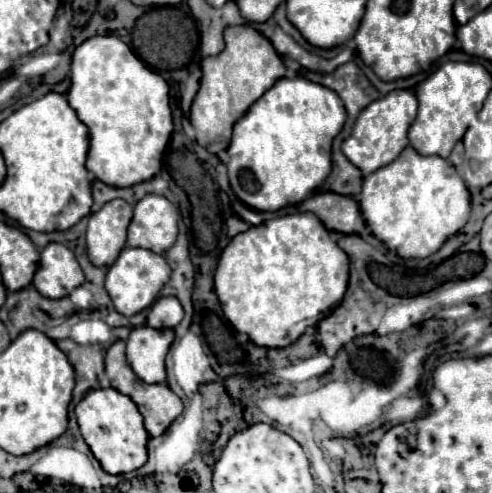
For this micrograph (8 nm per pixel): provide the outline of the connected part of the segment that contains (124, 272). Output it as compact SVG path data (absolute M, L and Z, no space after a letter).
M123 248L115 264L109 266L105 278L105 290L109 292L119 314L133 316L155 302L159 290L163 288L163 284L167 284L169 276L171 276L171 268L163 256L153 254L151 250L145 248Z

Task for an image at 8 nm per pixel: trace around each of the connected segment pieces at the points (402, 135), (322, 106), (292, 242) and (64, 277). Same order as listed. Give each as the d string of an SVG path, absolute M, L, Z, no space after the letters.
M393 90L387 96L371 102L367 108L361 110L361 114L355 120L351 136L341 144L343 154L349 158L351 164L355 164L363 176L369 176L381 166L387 166L393 162L403 148L409 146L407 130L417 116L417 98L409 90Z
M302 76L279 78L233 126L229 142L229 182L233 192L247 206L261 212L275 212L283 206L303 202L331 172L331 142L341 132L345 118L343 102L333 90Z
M289 214L281 218L267 220L259 226L237 234L219 256L215 270L215 294L223 308L225 318L257 346L265 348L285 348L293 344L309 326L327 318L343 300L348 287L349 258L337 242L331 238L329 230L321 226L315 214Z
M51 242L41 250L41 260L37 274L33 278L33 286L45 298L63 298L69 296L71 290L85 282L83 270L75 260L75 254L59 244Z

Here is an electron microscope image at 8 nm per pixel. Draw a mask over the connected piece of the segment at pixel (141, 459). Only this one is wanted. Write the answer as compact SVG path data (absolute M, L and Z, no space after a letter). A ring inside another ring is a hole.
M113 388L89 390L85 398L75 406L77 422L81 428L81 436L91 448L93 456L101 462L103 470L109 474L125 474L141 468L147 462L147 440L149 434L143 426L143 418L135 406L135 402Z

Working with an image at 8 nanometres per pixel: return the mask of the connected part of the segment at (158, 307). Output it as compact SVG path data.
M175 296L159 298L147 316L147 326L151 328L175 328L183 320L183 306Z

